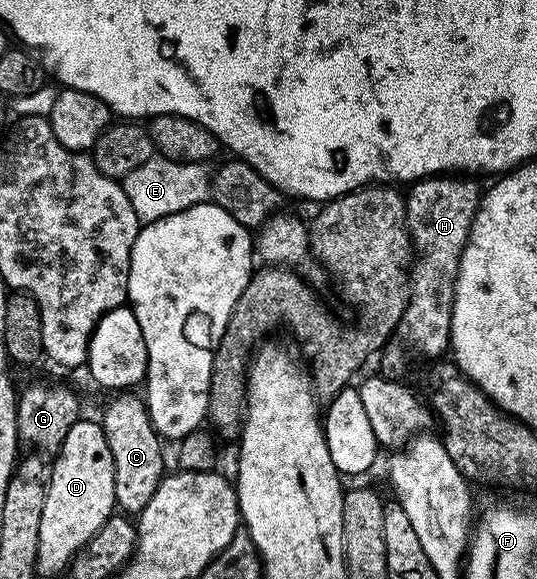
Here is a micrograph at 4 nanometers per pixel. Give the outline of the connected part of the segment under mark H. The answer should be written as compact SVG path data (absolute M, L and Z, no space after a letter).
M432 176L430 178L420 178L419 181L410 183L409 190L411 194L406 195L407 199L407 229L411 231L411 244L417 257L414 259L413 265L409 270L409 293L407 296L407 307L405 312L399 317L397 329L399 334L416 350L419 354L424 354L427 360L435 360L440 356L448 353L451 344L451 321L453 320L453 300L455 299L455 285L457 284L457 276L459 275L459 261L465 252L465 244L469 240L469 232L471 225L475 219L476 212L479 211L479 200L481 197L481 186L479 186L474 177L471 176Z

